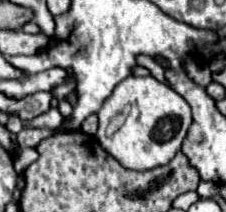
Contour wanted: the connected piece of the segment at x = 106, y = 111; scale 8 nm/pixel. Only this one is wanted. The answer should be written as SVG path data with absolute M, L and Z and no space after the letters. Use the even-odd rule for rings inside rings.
M151 75L127 77L125 81L121 81L113 89L111 97L103 103L97 117L99 117L99 129L97 129L95 139L113 159L117 159L123 167L135 169L135 171L147 171L147 169L169 163L175 157L177 147L181 147L191 127L191 109L187 101L179 93L175 93L169 85L153 79ZM123 107L129 107L125 125L119 129L115 137L111 139L105 137L105 127L109 119Z

